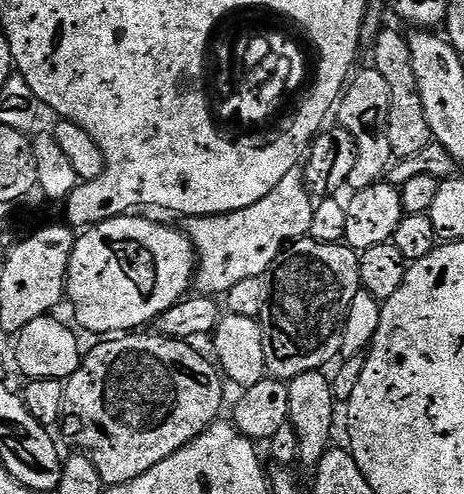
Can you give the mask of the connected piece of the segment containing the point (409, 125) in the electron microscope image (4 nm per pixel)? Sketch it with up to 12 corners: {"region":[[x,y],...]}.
{"region":[[381,29],[371,65],[390,84],[393,159],[434,139],[407,37]]}

